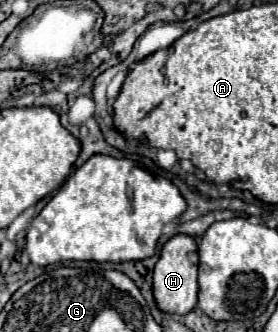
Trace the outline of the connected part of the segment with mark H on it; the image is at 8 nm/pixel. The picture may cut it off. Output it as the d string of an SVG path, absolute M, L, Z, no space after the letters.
M175 235L163 245L161 257L153 267L153 297L161 311L185 315L195 307L197 289L199 289L197 287L197 265L199 265L199 257L197 257L197 243L193 237Z

